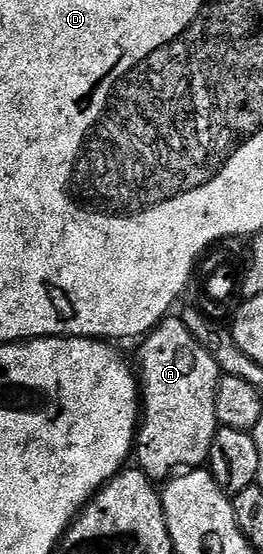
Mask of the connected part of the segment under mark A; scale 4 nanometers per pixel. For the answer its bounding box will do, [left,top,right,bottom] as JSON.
[136,318,220,482]

